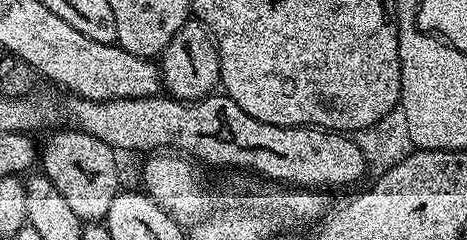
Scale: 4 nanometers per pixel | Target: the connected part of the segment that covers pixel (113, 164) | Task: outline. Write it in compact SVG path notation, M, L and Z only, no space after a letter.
M69 130L56 132L47 141L46 147L44 143L40 151L41 174L49 177L52 185L64 193L64 201L68 201L68 205L76 212L76 217L84 221L105 220L108 208L112 205L112 197L116 197L120 190L119 156L114 148L89 135L87 131Z

